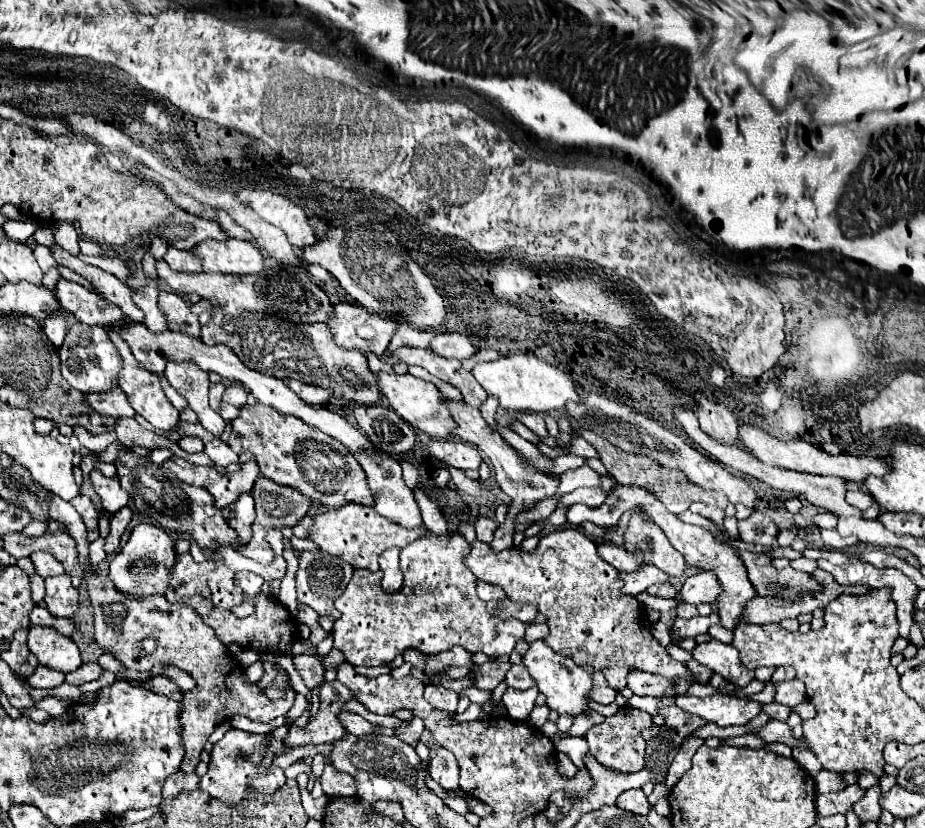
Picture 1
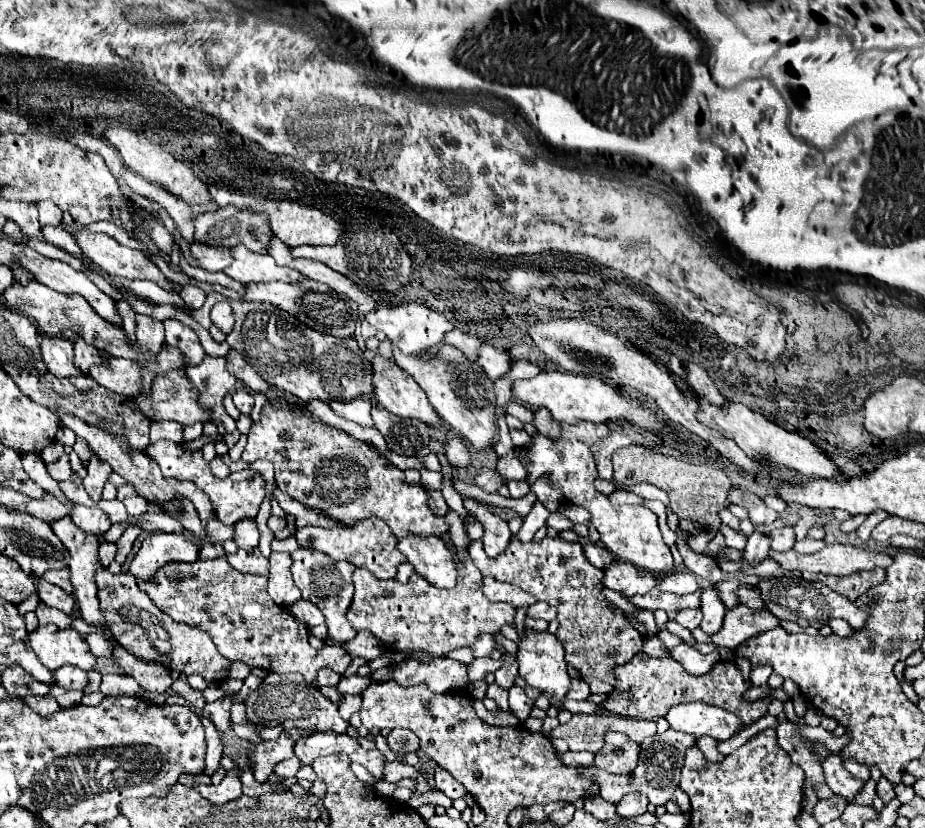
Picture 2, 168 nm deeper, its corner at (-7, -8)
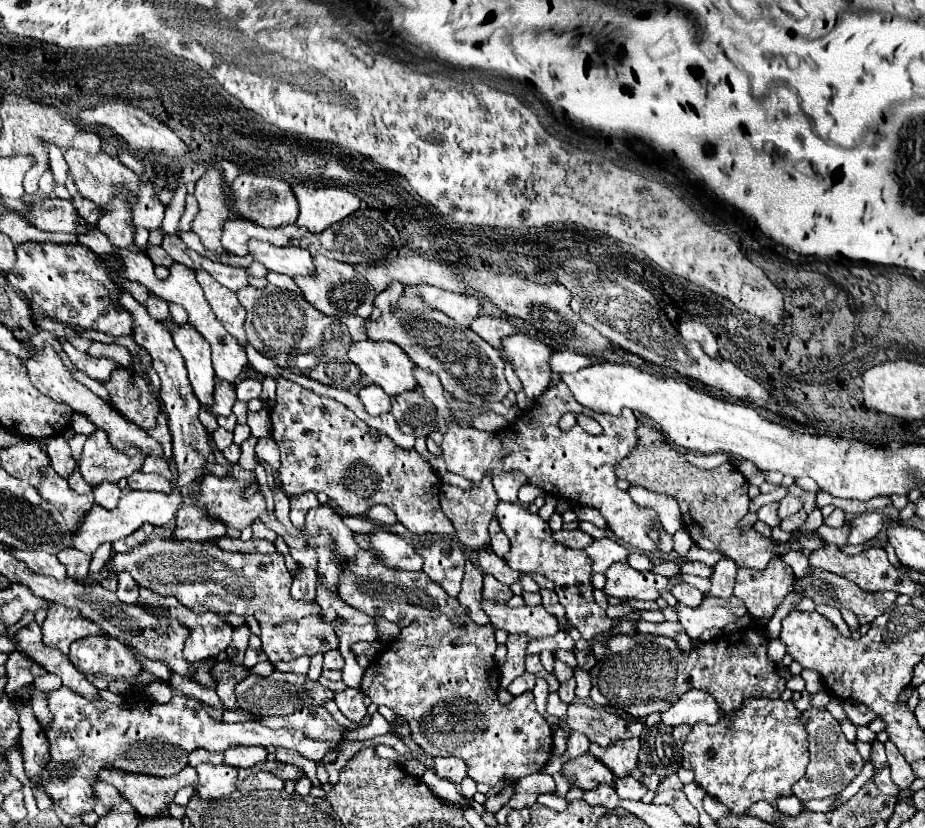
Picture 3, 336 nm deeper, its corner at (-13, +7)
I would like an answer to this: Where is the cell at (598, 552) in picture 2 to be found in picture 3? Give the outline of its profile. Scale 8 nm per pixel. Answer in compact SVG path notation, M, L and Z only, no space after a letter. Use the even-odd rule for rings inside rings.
M560 530L560 532L552 532L554 542L568 546L568 548L586 548L586 544L590 544L590 540L594 540L592 536L588 536L586 532L580 530Z

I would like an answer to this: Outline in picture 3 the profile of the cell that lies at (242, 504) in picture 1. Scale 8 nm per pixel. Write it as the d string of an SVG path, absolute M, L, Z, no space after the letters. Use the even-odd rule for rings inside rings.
M256 520L256 522L252 524L252 538L264 538L264 540L268 540L268 542L274 542L274 540L276 540L274 532L266 530L260 520Z

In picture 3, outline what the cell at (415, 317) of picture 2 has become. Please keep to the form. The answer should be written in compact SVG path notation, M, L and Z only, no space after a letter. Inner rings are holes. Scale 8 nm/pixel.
M412 286L410 290L406 290L406 296L420 296L428 304L428 308L444 312L462 326L470 326L470 322L480 316L480 302L476 298L454 294L436 286Z

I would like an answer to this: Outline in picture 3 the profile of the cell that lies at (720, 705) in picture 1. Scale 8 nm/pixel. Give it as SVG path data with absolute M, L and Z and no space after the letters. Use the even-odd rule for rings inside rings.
M698 690L686 692L684 696L680 696L678 704L662 712L662 722L666 726L680 726L680 724L694 726L696 722L716 724L718 718L720 718L720 708L714 702L714 698Z

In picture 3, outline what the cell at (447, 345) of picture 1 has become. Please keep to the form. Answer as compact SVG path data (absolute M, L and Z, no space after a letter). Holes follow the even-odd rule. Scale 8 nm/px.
M528 334L508 336L502 344L502 356L512 362L518 378L522 380L524 394L530 400L536 400L552 380L550 358L554 348L544 342L530 338Z

